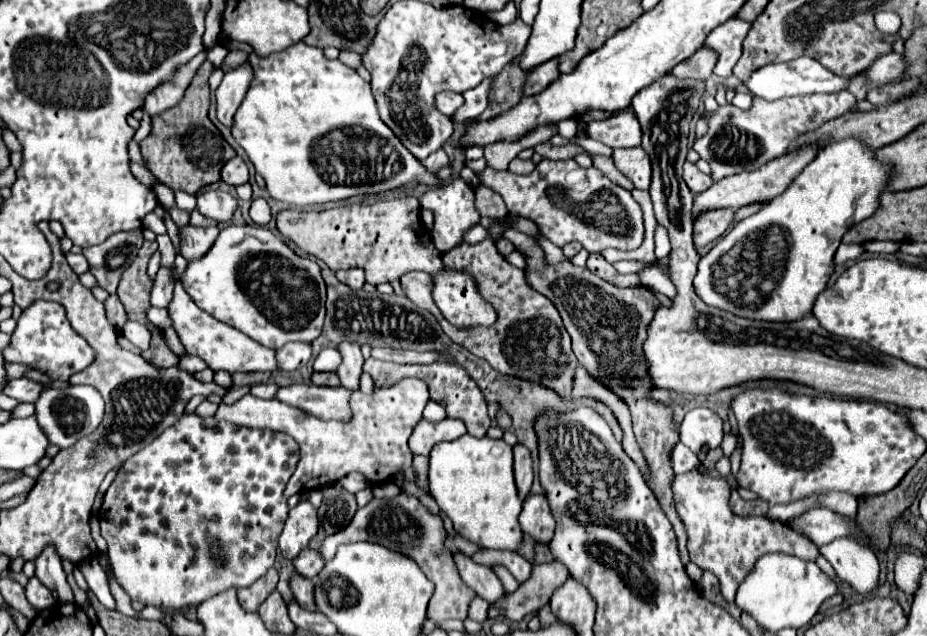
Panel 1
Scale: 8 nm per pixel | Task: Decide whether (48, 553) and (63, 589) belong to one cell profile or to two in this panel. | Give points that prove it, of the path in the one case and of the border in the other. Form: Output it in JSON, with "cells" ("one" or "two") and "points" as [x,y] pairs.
{"cells":"one","points":[[53,563]]}

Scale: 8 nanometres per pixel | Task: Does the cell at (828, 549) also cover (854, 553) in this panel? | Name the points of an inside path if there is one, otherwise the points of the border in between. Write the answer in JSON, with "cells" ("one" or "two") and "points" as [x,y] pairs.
{"cells":"one","points":[[841,549]]}

